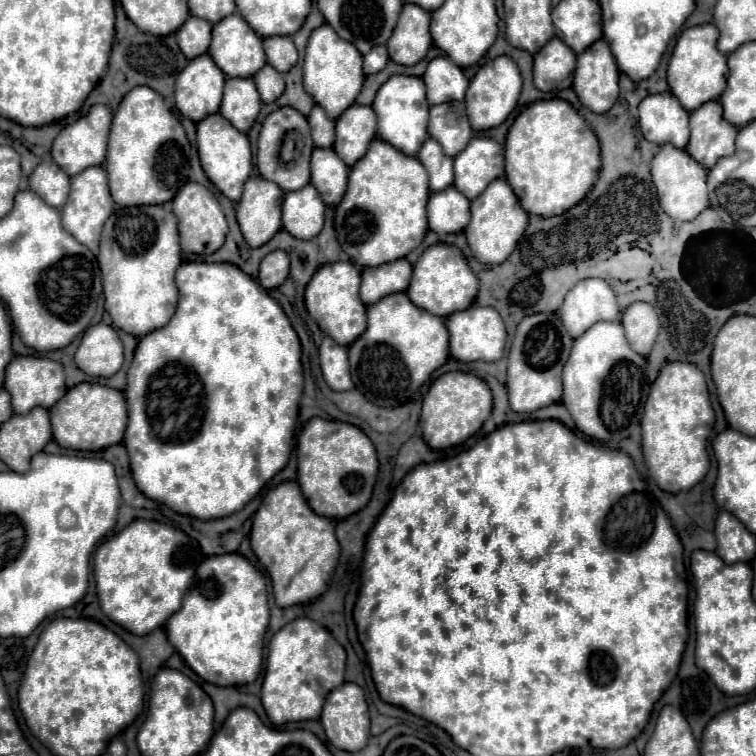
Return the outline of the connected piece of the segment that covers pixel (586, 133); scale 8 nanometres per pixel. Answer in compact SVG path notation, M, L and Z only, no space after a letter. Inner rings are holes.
M561 98L529 104L509 128L505 142L505 174L529 214L549 218L573 208L591 190L599 170L601 148L595 132L577 110Z

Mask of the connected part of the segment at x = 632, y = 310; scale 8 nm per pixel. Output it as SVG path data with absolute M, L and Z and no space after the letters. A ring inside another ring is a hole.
M635 302L623 310L623 320L627 342L637 350L637 354L647 356L659 334L659 316L651 304Z

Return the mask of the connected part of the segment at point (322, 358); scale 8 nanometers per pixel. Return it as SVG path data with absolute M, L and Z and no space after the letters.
M325 336L319 348L319 362L321 372L331 390L351 390L353 380L347 362L347 346L339 346L333 338Z

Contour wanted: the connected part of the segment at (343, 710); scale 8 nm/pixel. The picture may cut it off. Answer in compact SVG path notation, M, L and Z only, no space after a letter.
M345 682L339 688L335 688L323 704L321 724L325 728L325 734L327 734L327 740L331 746L345 750L345 752L363 750L367 746L367 740L369 740L369 724L371 724L369 722L369 708L367 708L363 690L353 682Z

